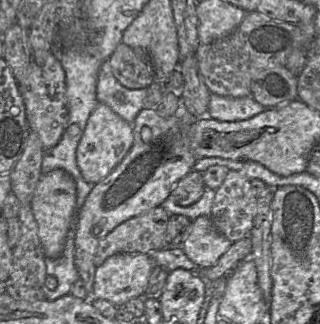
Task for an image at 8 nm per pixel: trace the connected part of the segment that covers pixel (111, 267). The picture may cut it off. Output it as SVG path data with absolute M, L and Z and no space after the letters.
M117 253L96 267L91 297L124 306L132 298L144 298L154 267L150 254Z

